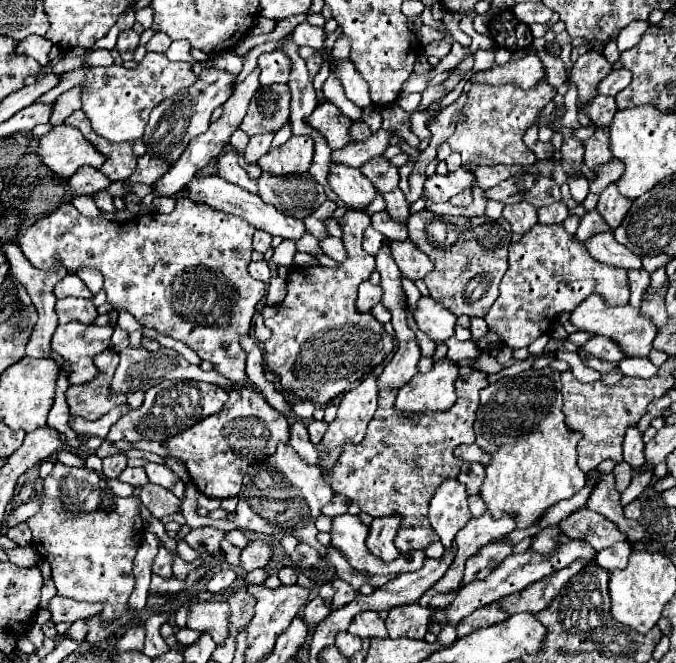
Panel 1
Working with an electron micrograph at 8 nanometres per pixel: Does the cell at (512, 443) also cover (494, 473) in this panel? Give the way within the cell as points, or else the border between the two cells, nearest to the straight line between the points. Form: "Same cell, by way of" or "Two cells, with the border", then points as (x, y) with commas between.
Same cell, by way of (500, 457)

